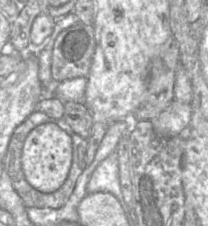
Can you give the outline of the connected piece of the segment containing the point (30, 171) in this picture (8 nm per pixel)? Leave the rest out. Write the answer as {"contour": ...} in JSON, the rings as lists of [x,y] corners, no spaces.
{"contour":[[[43,123],[27,135],[21,154],[21,166],[27,182],[42,193],[52,193],[66,180],[72,164],[72,138],[55,123]]]}

